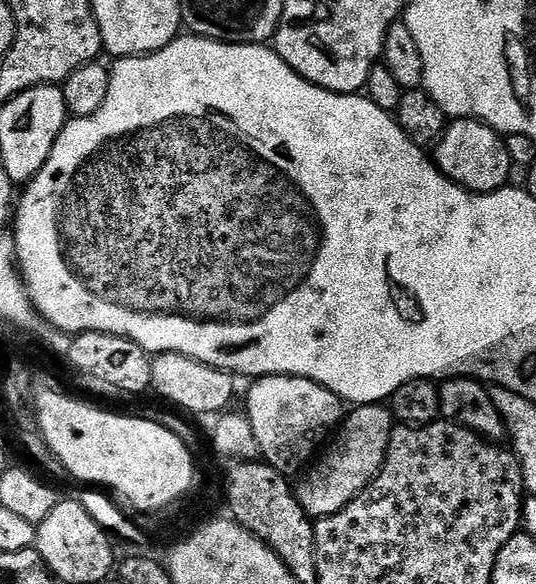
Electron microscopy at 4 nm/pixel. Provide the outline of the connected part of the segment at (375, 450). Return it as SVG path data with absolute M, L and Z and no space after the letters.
M361 404L352 407L344 415L337 432L339 441L327 453L324 451L318 457L319 465L317 460L310 469L312 472L304 478L303 485L298 485L299 503L307 511L308 516L312 518L332 516L333 513L340 512L354 496L367 491L387 456L392 427L393 413L390 407L383 404Z

